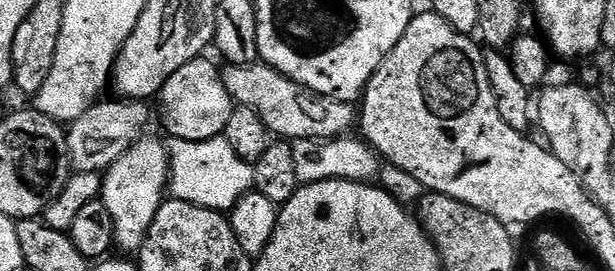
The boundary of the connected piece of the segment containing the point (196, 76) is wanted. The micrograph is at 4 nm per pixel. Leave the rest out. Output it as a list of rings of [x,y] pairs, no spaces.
[[[206,56],[188,62],[168,78],[158,98],[159,117],[170,138],[195,141],[220,138],[231,119],[233,98],[223,85],[220,66],[211,63]]]

